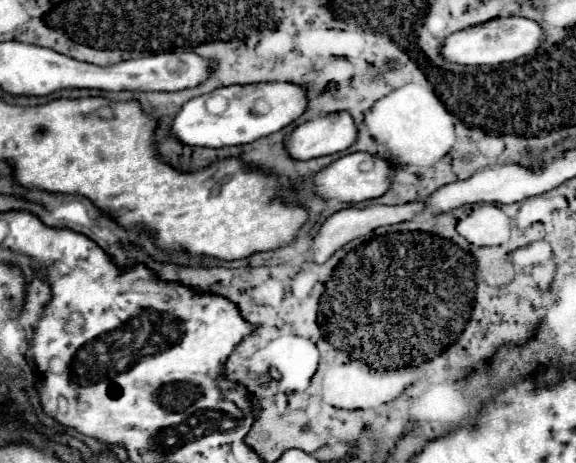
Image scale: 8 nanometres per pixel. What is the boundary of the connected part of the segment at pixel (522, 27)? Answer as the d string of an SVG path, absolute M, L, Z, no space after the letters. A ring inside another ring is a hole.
M494 18L478 26L464 28L446 38L442 46L442 56L450 62L458 64L476 64L476 66L496 66L502 62L514 62L522 56L536 54L540 44L544 42L544 30L536 20L530 18Z

